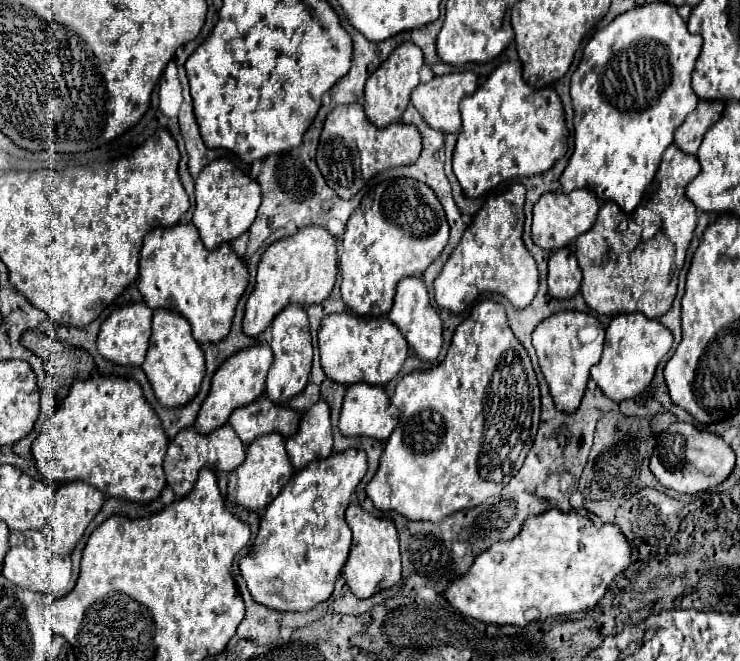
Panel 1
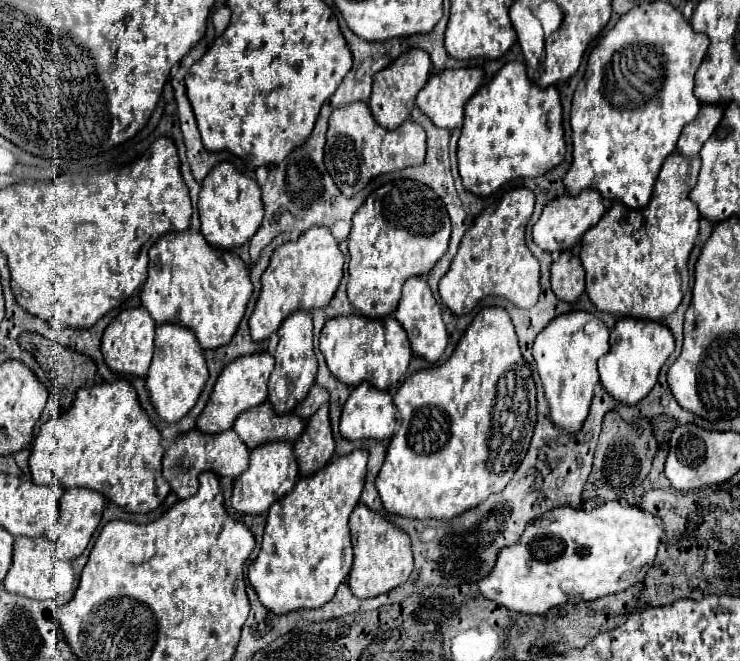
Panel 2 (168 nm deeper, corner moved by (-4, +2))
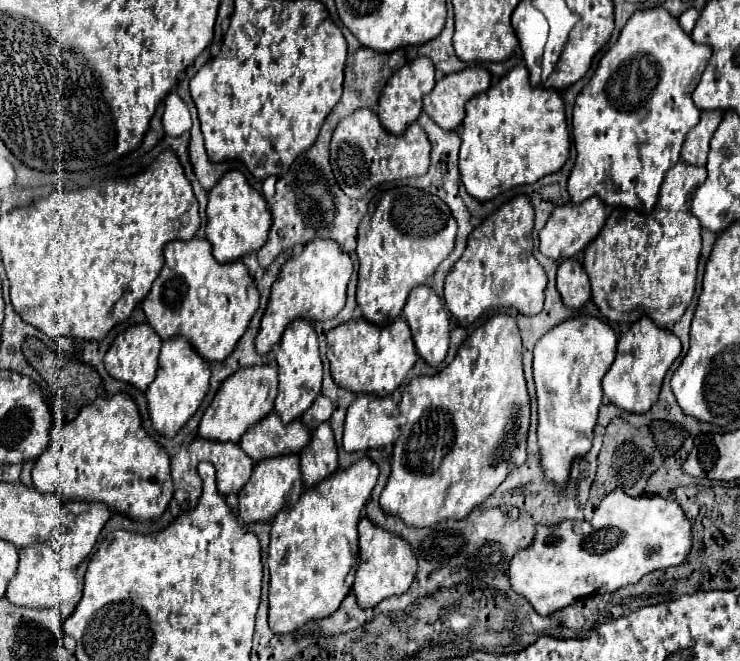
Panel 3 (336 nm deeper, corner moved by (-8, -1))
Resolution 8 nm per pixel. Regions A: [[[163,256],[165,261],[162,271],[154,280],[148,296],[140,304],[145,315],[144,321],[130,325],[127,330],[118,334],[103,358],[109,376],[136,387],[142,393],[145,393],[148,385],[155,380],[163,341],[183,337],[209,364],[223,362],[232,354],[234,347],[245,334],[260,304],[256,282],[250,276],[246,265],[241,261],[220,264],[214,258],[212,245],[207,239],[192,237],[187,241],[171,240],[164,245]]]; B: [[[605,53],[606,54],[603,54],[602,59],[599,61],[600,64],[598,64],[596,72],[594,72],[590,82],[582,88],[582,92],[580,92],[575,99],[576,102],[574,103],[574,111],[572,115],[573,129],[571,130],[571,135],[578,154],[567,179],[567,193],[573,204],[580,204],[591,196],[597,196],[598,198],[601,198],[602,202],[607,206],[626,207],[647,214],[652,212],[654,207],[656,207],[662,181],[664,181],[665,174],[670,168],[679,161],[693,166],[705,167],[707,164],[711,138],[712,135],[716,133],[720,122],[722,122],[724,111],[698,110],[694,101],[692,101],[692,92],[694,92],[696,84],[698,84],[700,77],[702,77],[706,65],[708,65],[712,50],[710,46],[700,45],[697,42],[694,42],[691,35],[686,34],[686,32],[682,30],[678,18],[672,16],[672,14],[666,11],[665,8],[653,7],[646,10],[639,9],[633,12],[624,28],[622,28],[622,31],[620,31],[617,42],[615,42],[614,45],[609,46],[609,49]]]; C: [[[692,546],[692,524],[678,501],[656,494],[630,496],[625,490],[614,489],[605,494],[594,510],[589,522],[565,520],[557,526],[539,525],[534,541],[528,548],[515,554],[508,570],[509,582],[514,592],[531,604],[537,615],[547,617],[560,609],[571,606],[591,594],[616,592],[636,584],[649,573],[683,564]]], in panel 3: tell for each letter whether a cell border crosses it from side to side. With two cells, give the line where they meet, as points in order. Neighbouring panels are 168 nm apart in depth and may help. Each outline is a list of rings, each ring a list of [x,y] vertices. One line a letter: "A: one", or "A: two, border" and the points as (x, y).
A: two, border (143, 321), (153, 330), (163, 340)
B: two, border (701, 111), (697, 123), (685, 136), (680, 148), (679, 156), (681, 160)
C: one

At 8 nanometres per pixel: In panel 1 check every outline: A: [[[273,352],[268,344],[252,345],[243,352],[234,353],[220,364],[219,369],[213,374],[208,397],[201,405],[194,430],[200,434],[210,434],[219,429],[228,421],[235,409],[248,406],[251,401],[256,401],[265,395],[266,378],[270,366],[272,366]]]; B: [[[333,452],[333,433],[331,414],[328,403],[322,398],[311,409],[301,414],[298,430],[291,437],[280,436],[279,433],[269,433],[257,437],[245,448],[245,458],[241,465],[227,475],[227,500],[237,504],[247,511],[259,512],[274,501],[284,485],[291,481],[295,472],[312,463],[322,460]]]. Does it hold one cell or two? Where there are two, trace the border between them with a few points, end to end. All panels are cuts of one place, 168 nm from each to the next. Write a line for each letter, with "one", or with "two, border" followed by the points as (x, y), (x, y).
A: one
B: two, border (285, 438), (284, 447), (290, 464), (295, 471)

